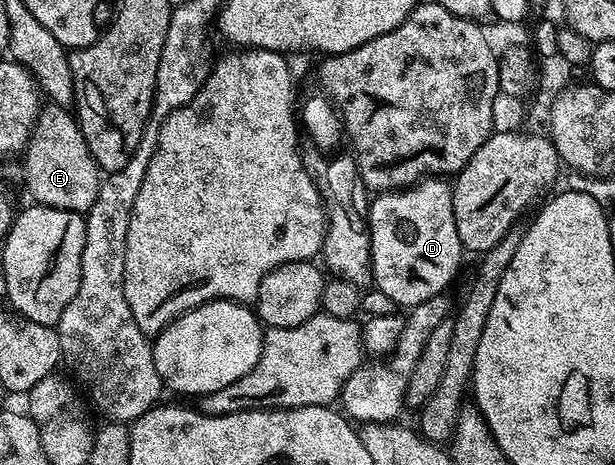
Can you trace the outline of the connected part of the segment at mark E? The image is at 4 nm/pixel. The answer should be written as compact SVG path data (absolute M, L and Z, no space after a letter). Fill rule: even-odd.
M46 105L39 110L24 158L26 187L35 204L79 213L89 211L92 201L96 201L100 168L84 141L77 118L67 108Z

